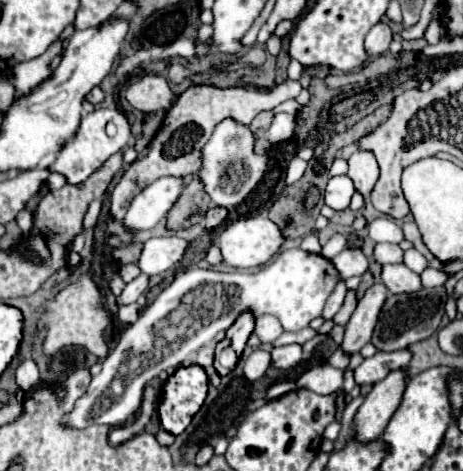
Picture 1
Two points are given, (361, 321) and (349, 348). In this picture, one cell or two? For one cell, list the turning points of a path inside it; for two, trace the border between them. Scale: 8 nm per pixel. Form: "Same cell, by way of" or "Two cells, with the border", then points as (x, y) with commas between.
Same cell, by way of (353, 334)

